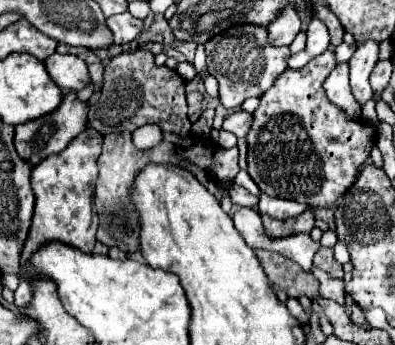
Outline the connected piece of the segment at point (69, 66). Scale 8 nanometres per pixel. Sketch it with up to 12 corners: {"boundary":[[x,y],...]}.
{"boundary":[[51,54],[45,68],[61,90],[89,82],[87,64],[71,54]]}

